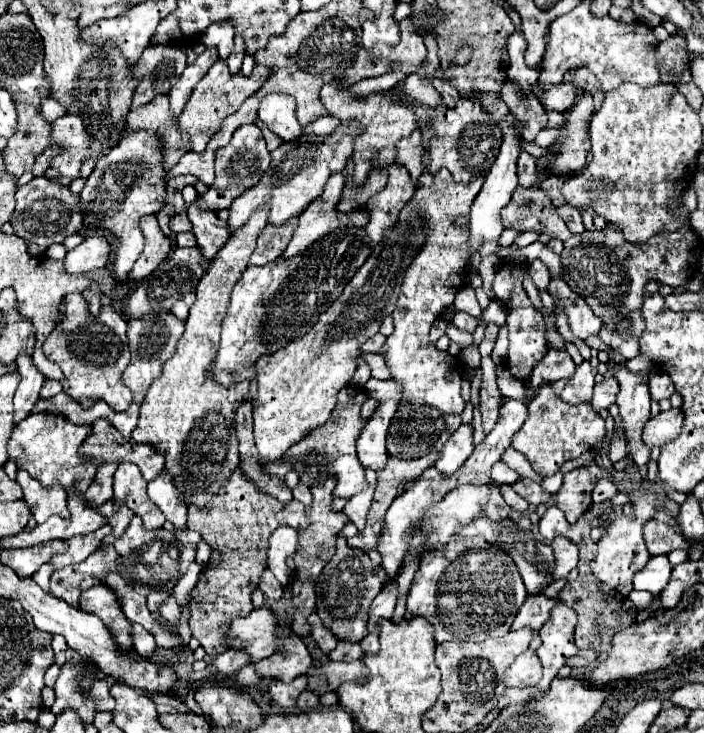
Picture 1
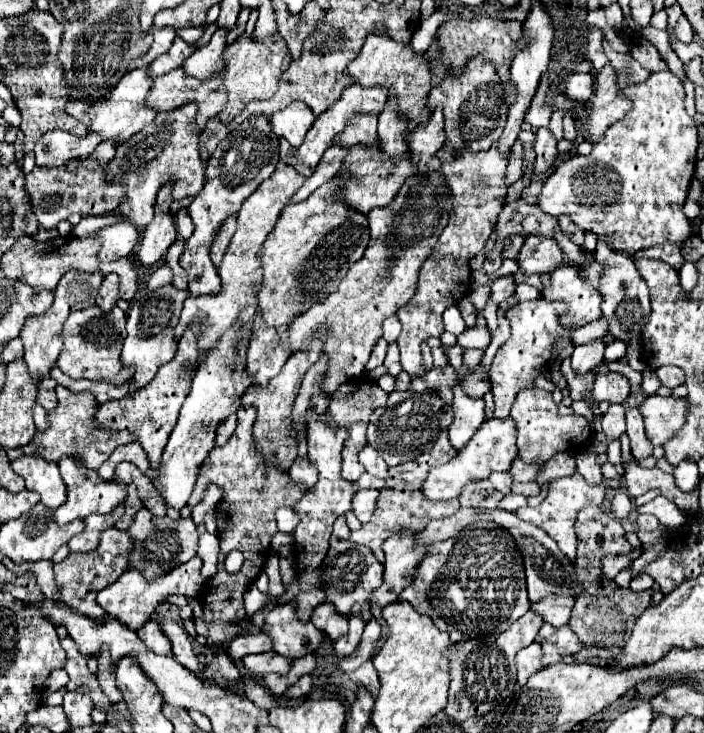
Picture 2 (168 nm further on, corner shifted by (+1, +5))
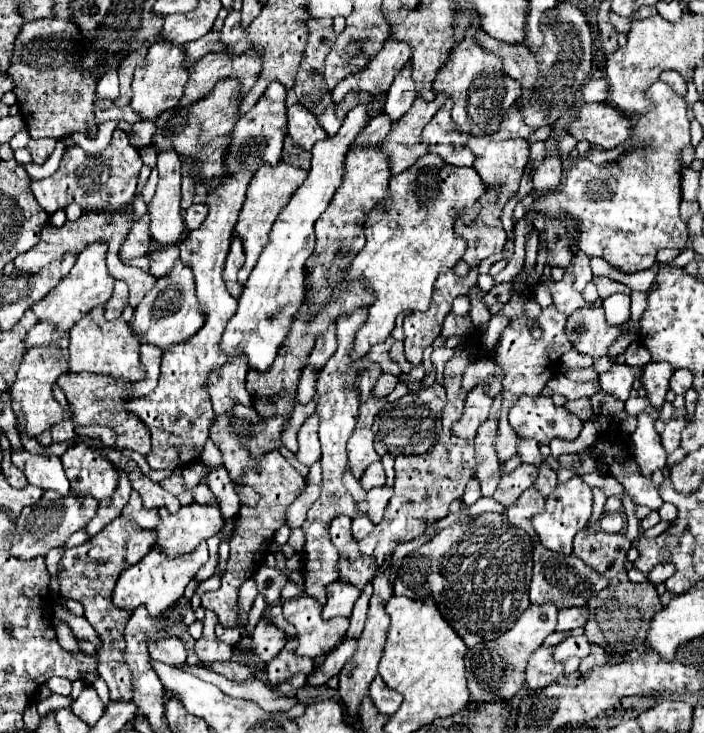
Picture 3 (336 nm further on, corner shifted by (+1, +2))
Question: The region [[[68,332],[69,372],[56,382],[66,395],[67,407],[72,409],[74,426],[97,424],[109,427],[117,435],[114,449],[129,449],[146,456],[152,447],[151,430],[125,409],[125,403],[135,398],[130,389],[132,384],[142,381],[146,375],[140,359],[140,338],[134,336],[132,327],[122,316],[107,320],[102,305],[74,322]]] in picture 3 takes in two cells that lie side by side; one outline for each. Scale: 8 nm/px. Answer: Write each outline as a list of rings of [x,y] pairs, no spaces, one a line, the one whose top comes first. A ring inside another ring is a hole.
[[[102,305],[94,307],[79,321],[74,322],[70,333],[69,372],[72,373],[96,373],[111,377],[121,377],[125,382],[134,384],[146,375],[140,359],[140,338],[134,336],[132,327],[123,320],[122,316],[117,319],[107,320],[105,308]]]
[[[67,372],[61,375],[56,382],[66,395],[67,407],[72,409],[74,426],[97,424],[109,427],[117,435],[114,449],[129,449],[145,456],[151,452],[151,430],[136,415],[125,409],[125,403],[135,398],[130,389],[132,384],[125,382],[125,379],[121,377],[88,372]]]

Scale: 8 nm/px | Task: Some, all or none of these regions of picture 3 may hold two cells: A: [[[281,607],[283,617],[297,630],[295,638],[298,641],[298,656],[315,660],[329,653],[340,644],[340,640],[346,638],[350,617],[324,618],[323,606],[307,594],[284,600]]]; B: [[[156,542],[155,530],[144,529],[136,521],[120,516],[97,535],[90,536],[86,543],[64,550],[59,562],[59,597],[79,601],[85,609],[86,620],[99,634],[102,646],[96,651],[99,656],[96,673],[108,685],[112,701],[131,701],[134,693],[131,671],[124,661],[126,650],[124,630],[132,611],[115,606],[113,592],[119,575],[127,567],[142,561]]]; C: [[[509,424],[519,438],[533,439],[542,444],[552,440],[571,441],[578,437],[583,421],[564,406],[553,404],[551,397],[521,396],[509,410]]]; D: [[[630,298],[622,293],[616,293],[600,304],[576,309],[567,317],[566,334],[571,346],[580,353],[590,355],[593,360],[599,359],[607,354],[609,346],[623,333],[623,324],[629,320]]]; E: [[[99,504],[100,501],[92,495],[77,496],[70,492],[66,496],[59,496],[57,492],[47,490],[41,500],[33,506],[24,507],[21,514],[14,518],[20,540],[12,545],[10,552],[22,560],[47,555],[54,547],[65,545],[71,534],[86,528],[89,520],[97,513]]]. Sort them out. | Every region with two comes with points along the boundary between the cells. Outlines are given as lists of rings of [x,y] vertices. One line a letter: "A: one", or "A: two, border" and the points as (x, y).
A: one
B: one
C: one
D: two, border (601, 304), (604, 316), (611, 323), (622, 324)
E: one

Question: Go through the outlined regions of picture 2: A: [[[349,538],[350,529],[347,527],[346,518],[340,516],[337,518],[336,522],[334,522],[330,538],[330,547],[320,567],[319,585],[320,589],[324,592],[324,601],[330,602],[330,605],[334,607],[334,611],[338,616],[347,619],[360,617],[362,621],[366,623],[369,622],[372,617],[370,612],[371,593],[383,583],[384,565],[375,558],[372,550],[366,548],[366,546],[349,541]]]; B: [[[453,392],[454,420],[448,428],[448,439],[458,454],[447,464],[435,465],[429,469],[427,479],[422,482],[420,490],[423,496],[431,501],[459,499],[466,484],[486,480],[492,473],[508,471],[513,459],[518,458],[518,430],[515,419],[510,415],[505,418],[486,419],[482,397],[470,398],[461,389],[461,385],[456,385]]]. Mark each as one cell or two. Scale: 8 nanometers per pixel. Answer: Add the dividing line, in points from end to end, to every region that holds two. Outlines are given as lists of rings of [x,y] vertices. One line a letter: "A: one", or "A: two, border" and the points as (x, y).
A: one
B: two, border (486, 419), (471, 437), (458, 453)

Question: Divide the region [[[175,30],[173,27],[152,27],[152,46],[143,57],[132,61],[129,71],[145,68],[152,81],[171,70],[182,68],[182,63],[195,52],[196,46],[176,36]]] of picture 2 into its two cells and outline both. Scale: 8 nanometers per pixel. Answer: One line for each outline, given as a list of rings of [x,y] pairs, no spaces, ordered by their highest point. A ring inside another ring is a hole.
[[[152,27],[152,37],[154,37],[152,46],[150,46],[149,51],[143,57],[132,61],[130,66],[128,66],[129,71],[137,68],[148,69],[148,66],[152,64],[154,59],[167,52],[169,47],[173,45],[176,37],[175,30],[173,27]]]
[[[176,36],[169,50],[154,59],[152,64],[148,66],[147,73],[150,80],[155,80],[155,78],[161,77],[163,74],[171,72],[171,70],[182,68],[182,63],[190,54],[195,52],[195,49],[195,45],[188,44],[184,42],[180,36]]]

